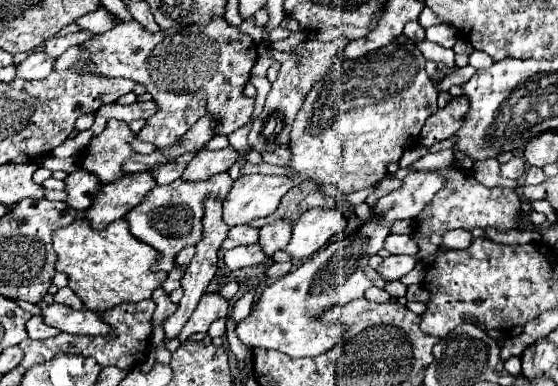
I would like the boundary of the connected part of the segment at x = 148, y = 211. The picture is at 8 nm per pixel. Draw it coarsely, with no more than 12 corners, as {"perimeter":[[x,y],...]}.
{"perimeter":[[232,178],[156,186],[126,214],[130,232],[170,272],[202,238],[208,198],[226,200]]}

